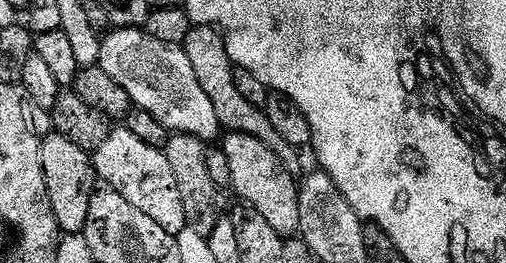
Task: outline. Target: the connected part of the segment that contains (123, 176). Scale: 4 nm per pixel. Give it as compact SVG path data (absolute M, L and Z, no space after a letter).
M125 127L111 128L108 139L100 143L100 147L92 155L95 174L103 186L115 189L132 207L144 211L144 215L156 219L164 231L177 234L187 228L184 215L184 203L180 200L180 187L176 183L176 175L172 175L172 167L168 167L168 159L163 150L144 143L144 139L132 135Z

